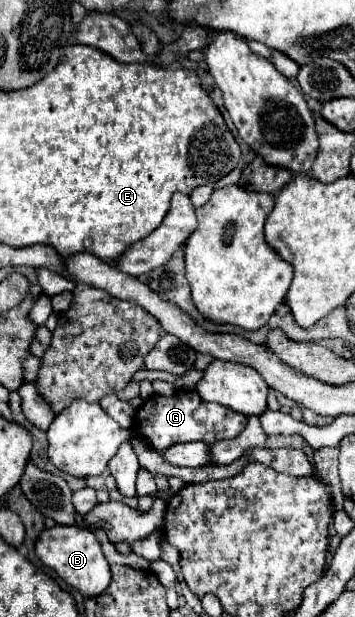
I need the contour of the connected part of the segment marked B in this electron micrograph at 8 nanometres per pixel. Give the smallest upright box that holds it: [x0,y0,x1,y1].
[35,525,111,597]

